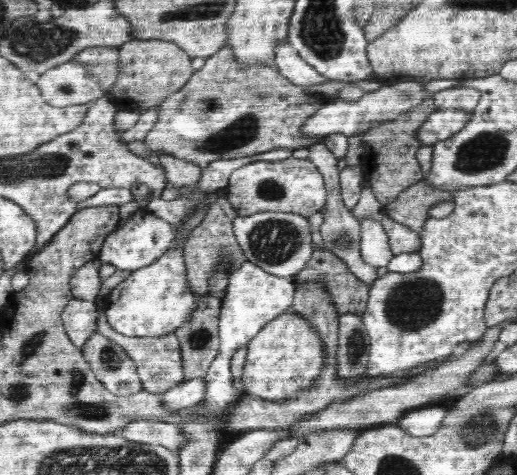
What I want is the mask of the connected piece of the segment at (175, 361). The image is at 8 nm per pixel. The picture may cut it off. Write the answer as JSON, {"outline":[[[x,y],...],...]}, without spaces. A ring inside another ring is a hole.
{"outline":[[[97,308],[97,330],[100,334],[121,345],[126,354],[137,365],[140,385],[150,393],[164,393],[185,381],[182,375],[181,347],[175,333],[160,337],[128,337],[116,332],[106,320],[105,308]]]}

